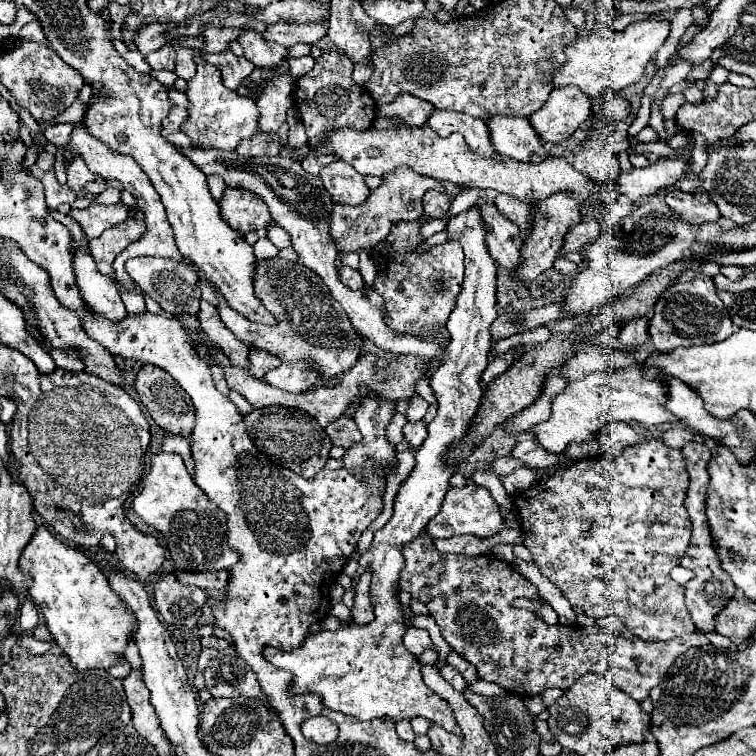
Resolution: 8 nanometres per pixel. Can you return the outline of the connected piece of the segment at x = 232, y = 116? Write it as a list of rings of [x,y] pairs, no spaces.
[[[206,54],[196,56],[196,76],[188,80],[186,96],[192,106],[188,108],[190,118],[184,122],[182,132],[186,132],[200,148],[236,150],[242,138],[250,138],[260,132],[258,106],[254,98],[244,98],[234,90],[226,90],[226,86],[222,86],[220,70],[214,64],[206,62]]]

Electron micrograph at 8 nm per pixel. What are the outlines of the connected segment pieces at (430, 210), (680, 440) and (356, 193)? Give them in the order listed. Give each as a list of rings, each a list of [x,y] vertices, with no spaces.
[[[430,190],[424,194],[422,198],[424,204],[424,212],[432,218],[446,218],[448,210],[450,210],[450,196],[438,192],[438,190]]]
[[[670,428],[662,434],[662,440],[666,446],[672,448],[682,448],[684,444],[688,444],[690,440],[694,440],[694,434],[688,428]]]
[[[336,160],[324,166],[320,178],[324,188],[330,192],[332,202],[338,202],[338,204],[360,206],[370,194],[370,188],[366,186],[364,176],[358,174],[352,166],[346,166],[346,162],[342,160]]]

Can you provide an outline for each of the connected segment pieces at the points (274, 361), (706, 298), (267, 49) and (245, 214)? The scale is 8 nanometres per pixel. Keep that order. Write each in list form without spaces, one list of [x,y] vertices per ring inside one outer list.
[[[252,348],[250,350],[250,370],[248,372],[254,378],[264,378],[264,374],[268,370],[272,370],[274,366],[278,366],[278,364],[280,364],[278,358],[274,358],[272,354],[268,354],[264,350],[258,350],[258,348]]]
[[[698,274],[694,280],[672,284],[660,294],[654,306],[654,316],[650,320],[648,332],[656,350],[662,354],[668,354],[678,346],[714,344],[722,338],[728,338],[734,332],[734,326],[730,322],[730,316],[726,314],[722,300],[716,296],[712,278],[706,274]]]
[[[242,30],[238,36],[238,44],[244,48],[244,56],[256,66],[256,68],[272,68],[280,66],[286,58],[286,48],[278,46],[274,42],[266,42],[260,32],[254,30]]]
[[[226,188],[220,200],[222,218],[240,234],[254,232],[270,224],[270,212],[266,210],[266,202],[262,202],[256,194],[248,190]]]

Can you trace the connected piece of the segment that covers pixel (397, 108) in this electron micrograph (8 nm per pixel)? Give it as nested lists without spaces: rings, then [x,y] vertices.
[[[402,94],[392,104],[382,104],[376,108],[378,116],[398,116],[410,126],[424,126],[432,112],[434,106],[430,106],[430,102],[422,102],[410,94]]]

